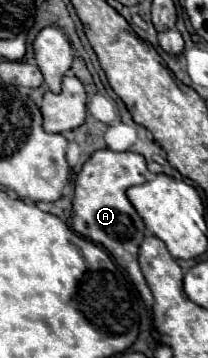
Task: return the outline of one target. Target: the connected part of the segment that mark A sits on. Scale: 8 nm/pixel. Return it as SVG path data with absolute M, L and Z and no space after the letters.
M101 149L95 151L83 165L77 181L75 181L75 197L73 197L73 231L81 237L103 245L115 261L129 273L133 285L137 287L143 303L147 305L149 319L153 319L153 295L145 283L145 277L137 263L137 251L145 237L145 223L127 199L127 189L133 185L141 185L147 181L147 163L145 157L133 151L111 151Z

